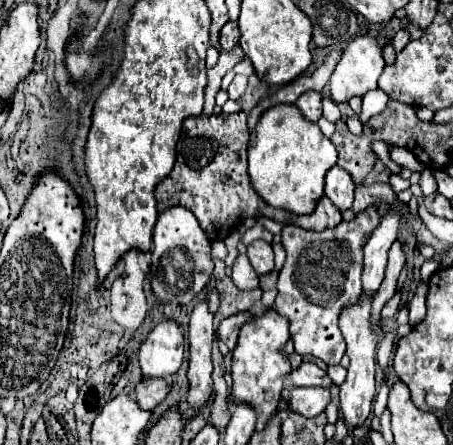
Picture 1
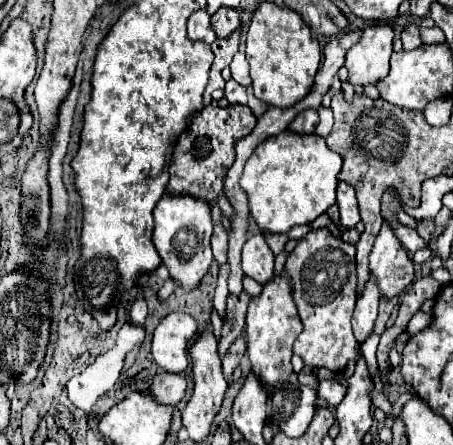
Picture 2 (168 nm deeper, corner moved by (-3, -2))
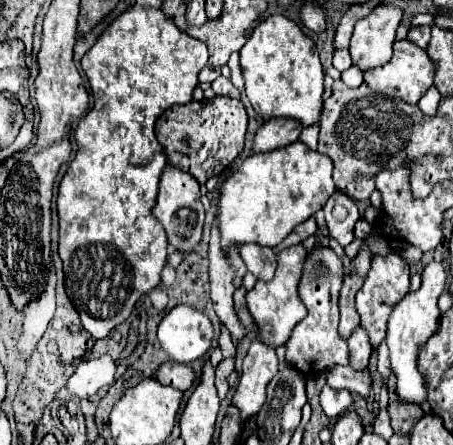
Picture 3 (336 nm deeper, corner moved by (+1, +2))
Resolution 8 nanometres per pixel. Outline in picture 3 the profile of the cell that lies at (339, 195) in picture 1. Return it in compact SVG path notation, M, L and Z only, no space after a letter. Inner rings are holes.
M337 188L327 200L327 204L323 206L323 212L325 212L329 234L341 246L347 246L353 240L353 226L361 218L355 200L349 198L345 192L339 192Z

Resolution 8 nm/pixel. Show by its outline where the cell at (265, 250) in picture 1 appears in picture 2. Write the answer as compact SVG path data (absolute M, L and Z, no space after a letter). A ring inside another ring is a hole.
M253 234L243 246L243 254L241 254L243 272L249 278L257 280L259 284L265 284L273 278L273 262L275 262L275 256L269 250L265 238L259 234Z

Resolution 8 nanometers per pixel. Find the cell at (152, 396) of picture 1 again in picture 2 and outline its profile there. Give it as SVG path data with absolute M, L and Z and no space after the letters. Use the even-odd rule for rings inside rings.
M159 372L153 378L151 394L155 394L155 400L161 404L179 404L185 396L187 390L187 380L183 374L169 374L169 372Z

